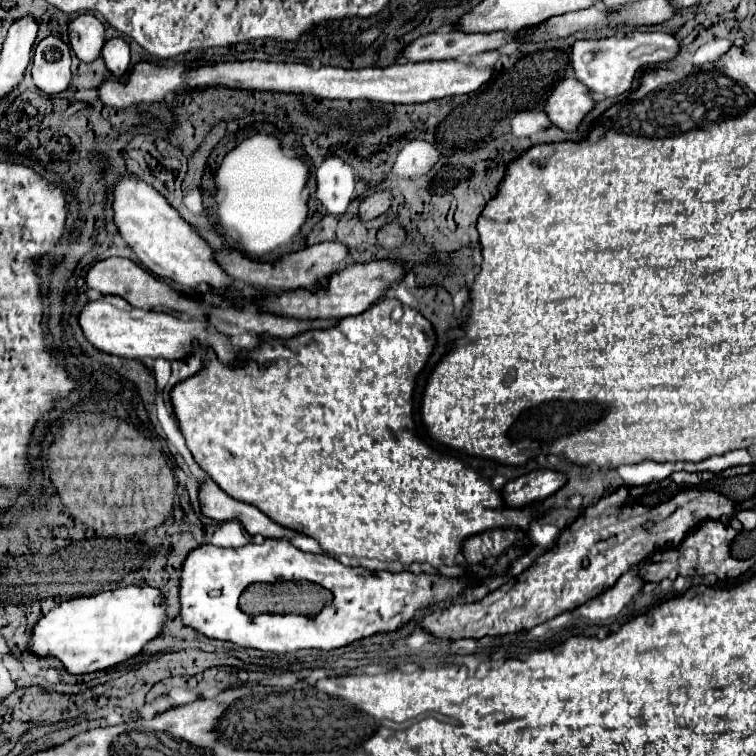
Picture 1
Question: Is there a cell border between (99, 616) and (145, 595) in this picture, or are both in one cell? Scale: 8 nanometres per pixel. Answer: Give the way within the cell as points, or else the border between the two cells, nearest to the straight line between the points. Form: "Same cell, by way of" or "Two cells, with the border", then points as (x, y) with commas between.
Same cell, by way of (122, 609)

